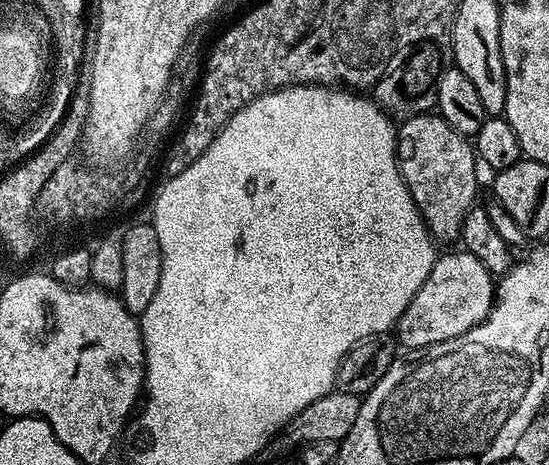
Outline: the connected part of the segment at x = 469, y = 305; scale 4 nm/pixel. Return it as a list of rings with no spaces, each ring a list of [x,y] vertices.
[[[441,253],[430,268],[430,276],[426,276],[426,284],[422,284],[414,300],[410,300],[398,323],[398,338],[403,345],[405,342],[405,347],[433,346],[436,342],[462,336],[462,332],[483,322],[491,312],[494,276],[482,264],[482,260],[478,260],[478,256],[459,253]]]

